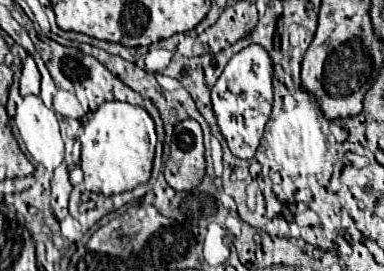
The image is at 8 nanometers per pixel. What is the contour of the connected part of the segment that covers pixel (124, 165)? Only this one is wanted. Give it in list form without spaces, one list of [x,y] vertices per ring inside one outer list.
[[[105,102],[93,112],[81,136],[80,167],[85,174],[85,188],[97,194],[111,196],[145,184],[151,178],[156,143],[155,123],[146,110],[141,106],[133,106],[125,102]]]

